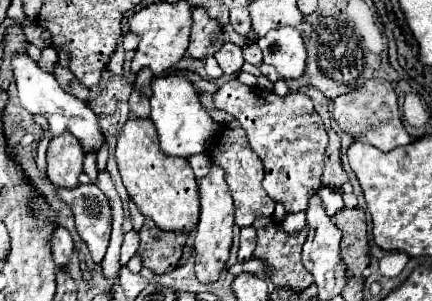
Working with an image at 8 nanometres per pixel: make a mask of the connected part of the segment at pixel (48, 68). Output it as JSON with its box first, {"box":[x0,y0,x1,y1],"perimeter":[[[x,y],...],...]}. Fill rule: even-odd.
{"box":[40,48,58,72],"perimeter":[[[44,48],[42,56],[40,56],[40,68],[44,72],[52,72],[52,68],[56,66],[56,62],[58,62],[58,54],[54,52],[54,48]]]}

